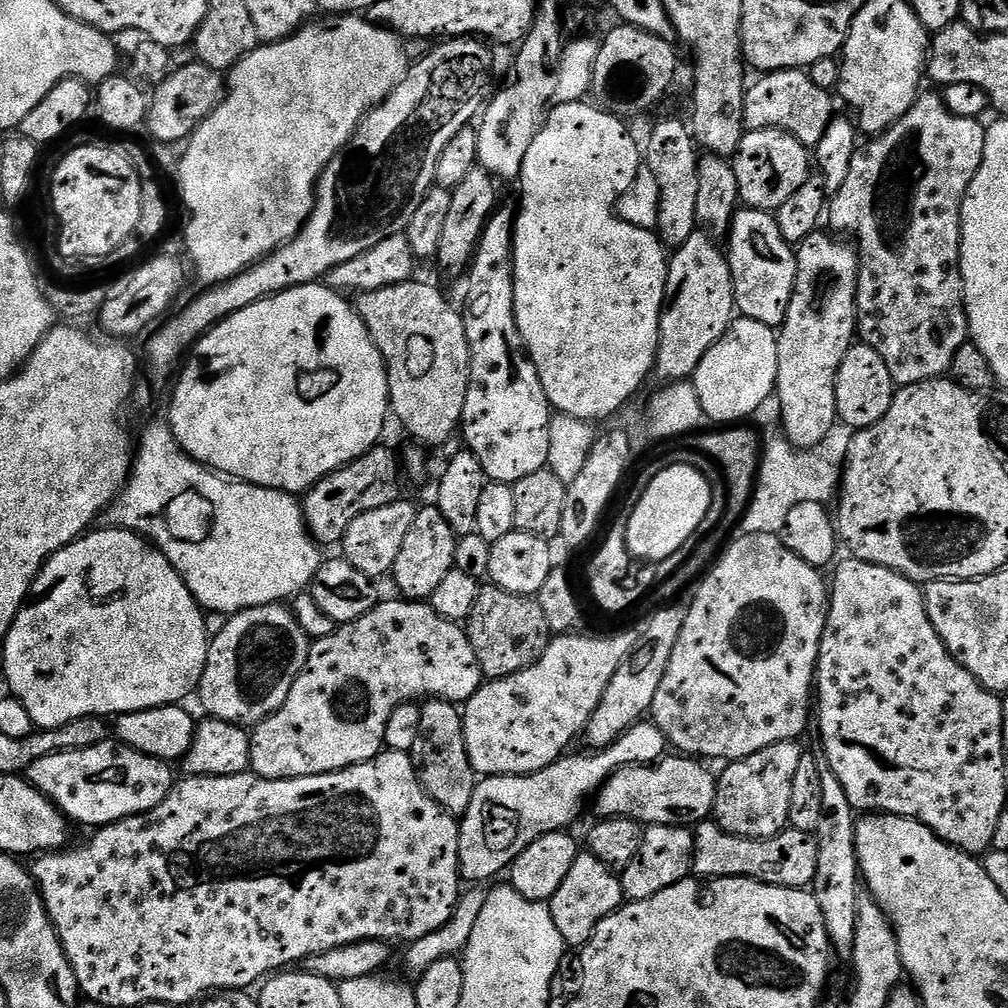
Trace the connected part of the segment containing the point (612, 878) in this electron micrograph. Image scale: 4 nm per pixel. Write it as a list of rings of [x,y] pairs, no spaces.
[[[584,850],[574,858],[574,866],[570,866],[570,871],[566,874],[566,879],[562,881],[562,886],[558,886],[558,894],[554,894],[552,899],[547,901],[547,906],[550,914],[554,914],[554,926],[558,926],[558,934],[562,934],[565,945],[569,949],[579,950],[586,942],[590,942],[594,930],[598,930],[598,922],[602,922],[610,913],[617,912],[624,903],[624,891],[620,885],[619,875],[611,872],[606,866],[602,866],[598,858],[594,858]]]

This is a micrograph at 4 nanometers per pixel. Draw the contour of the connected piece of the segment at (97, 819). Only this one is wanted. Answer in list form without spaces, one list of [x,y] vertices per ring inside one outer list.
[[[105,742],[86,749],[70,749],[68,752],[55,752],[46,758],[38,758],[38,762],[28,768],[26,779],[45,798],[51,800],[69,821],[103,826],[127,816],[142,816],[145,812],[154,810],[154,806],[158,806],[158,802],[168,796],[173,786],[174,775],[168,768],[171,767],[165,761],[142,754],[130,746],[119,742]]]

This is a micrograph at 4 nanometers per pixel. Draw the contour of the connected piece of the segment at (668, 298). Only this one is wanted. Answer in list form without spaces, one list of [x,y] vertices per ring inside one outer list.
[[[697,230],[694,234],[690,234],[690,238],[686,238],[686,242],[682,242],[680,248],[675,249],[675,251],[671,253],[668,261],[668,273],[666,274],[664,309],[660,311],[660,333],[658,334],[658,350],[656,351],[656,366],[654,369],[655,379],[658,378],[664,380],[660,382],[684,382],[689,378],[692,378],[698,370],[699,363],[702,362],[702,358],[705,357],[706,352],[710,350],[710,348],[714,346],[724,334],[726,334],[734,319],[734,313],[736,312],[736,299],[734,298],[734,282],[732,281],[732,275],[730,274],[728,257],[725,249],[721,247],[721,245],[719,248],[715,243],[719,244],[707,231]]]

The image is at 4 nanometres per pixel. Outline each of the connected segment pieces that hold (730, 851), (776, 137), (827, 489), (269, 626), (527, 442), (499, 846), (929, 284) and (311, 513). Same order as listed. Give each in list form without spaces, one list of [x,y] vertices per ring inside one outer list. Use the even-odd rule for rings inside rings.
[[[715,819],[703,820],[692,833],[694,848],[691,875],[705,880],[746,878],[770,886],[807,889],[813,883],[818,869],[818,846],[815,835],[791,826],[774,838],[742,838],[722,830]]]
[[[763,128],[753,132],[745,131],[731,161],[734,174],[738,178],[738,190],[741,201],[750,208],[775,210],[798,191],[810,178],[810,152],[804,143],[781,128]]]
[[[768,401],[758,406],[751,415],[751,421],[759,422],[762,430],[762,453],[760,470],[756,478],[756,488],[752,501],[742,521],[745,535],[750,533],[783,533],[785,520],[798,502],[818,502],[827,505],[837,497],[840,477],[850,442],[856,430],[839,420],[830,426],[829,433],[818,442],[818,446],[807,450],[795,450],[783,435],[783,424],[779,407]]]
[[[283,603],[267,604],[266,606],[258,606],[257,608],[247,608],[244,612],[238,612],[228,616],[226,622],[226,630],[222,630],[222,634],[211,637],[208,646],[208,657],[206,658],[206,670],[200,679],[198,689],[198,697],[200,696],[200,704],[205,708],[209,717],[217,720],[225,720],[231,724],[241,726],[255,726],[264,720],[272,712],[277,712],[286,702],[286,694],[290,694],[290,686],[294,686],[294,682],[298,678],[298,674],[306,666],[306,658],[308,657],[308,649],[310,641],[308,635],[302,630],[302,626],[298,626],[296,615],[292,613],[291,607],[285,606]]]
[[[497,207],[486,222],[476,253],[466,272],[468,297],[464,300],[462,315],[466,342],[470,350],[470,378],[466,390],[466,406],[462,410],[462,436],[467,451],[482,462],[482,470],[489,481],[498,484],[516,484],[520,479],[529,477],[535,471],[548,468],[550,458],[550,422],[554,409],[542,390],[538,370],[533,366],[518,330],[514,314],[514,266],[512,265],[512,233],[516,226],[513,209]]]
[[[641,722],[635,724],[633,728],[627,728],[614,743],[605,748],[598,748],[595,750],[585,751],[585,756],[572,756],[573,754],[565,754],[559,760],[555,760],[548,768],[538,770],[529,776],[490,776],[481,779],[477,783],[474,790],[474,798],[470,798],[470,806],[466,810],[466,814],[459,821],[460,837],[458,838],[458,862],[460,863],[460,875],[468,882],[484,882],[480,880],[492,880],[500,871],[511,869],[512,863],[518,858],[518,854],[522,854],[522,850],[526,850],[526,846],[530,846],[538,838],[542,838],[547,832],[563,832],[571,829],[572,823],[580,816],[580,811],[584,808],[584,799],[595,797],[596,792],[603,784],[610,778],[610,774],[614,774],[620,768],[629,768],[632,764],[655,764],[657,760],[661,759],[666,752],[666,738],[662,734],[662,730],[658,730],[658,726],[651,722]]]
[[[921,94],[916,97],[914,106],[906,110],[901,120],[891,124],[879,136],[869,139],[865,148],[864,145],[857,147],[854,158],[850,162],[850,174],[846,174],[846,182],[842,182],[842,190],[831,193],[826,209],[826,224],[829,224],[827,227],[833,233],[851,238],[860,254],[860,273],[856,283],[856,327],[859,339],[874,350],[878,350],[878,354],[882,354],[892,375],[892,381],[897,386],[941,379],[945,374],[951,373],[954,354],[958,354],[962,345],[969,343],[968,315],[964,309],[964,283],[960,269],[960,215],[964,199],[970,190],[970,182],[974,182],[982,166],[986,146],[985,131],[985,125],[980,120],[958,118],[958,114],[954,114],[944,105],[943,95]]]
[[[377,446],[372,448],[365,454],[365,456],[359,456],[354,462],[347,464],[345,468],[340,468],[336,472],[331,472],[326,478],[322,478],[313,488],[309,488],[306,495],[302,500],[302,511],[304,513],[304,523],[308,526],[308,532],[311,534],[312,539],[316,541],[317,544],[321,546],[327,546],[327,544],[339,545],[344,539],[346,534],[346,529],[350,527],[350,522],[354,522],[354,518],[358,518],[358,514],[366,514],[366,510],[378,510],[378,506],[386,506],[387,504],[392,504],[398,499],[401,499],[402,492],[400,492],[400,472],[402,476],[402,468],[398,463],[398,456],[391,452],[390,449],[384,448],[385,446]]]

